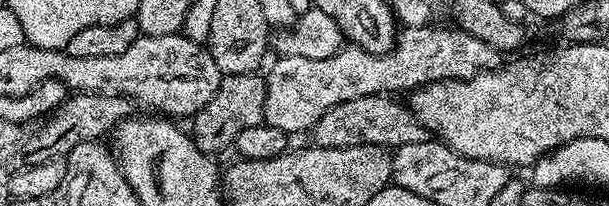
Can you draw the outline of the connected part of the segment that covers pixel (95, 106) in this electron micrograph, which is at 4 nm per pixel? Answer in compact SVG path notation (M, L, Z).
M79 92L70 95L61 104L58 104L52 115L44 121L45 124L38 130L34 136L29 136L25 140L25 152L29 155L27 158L29 164L41 164L45 160L56 160L58 158L68 157L75 146L79 146L88 140L96 141L103 132L110 133L121 120L129 119L131 115L131 101L126 96L99 96L92 92Z

